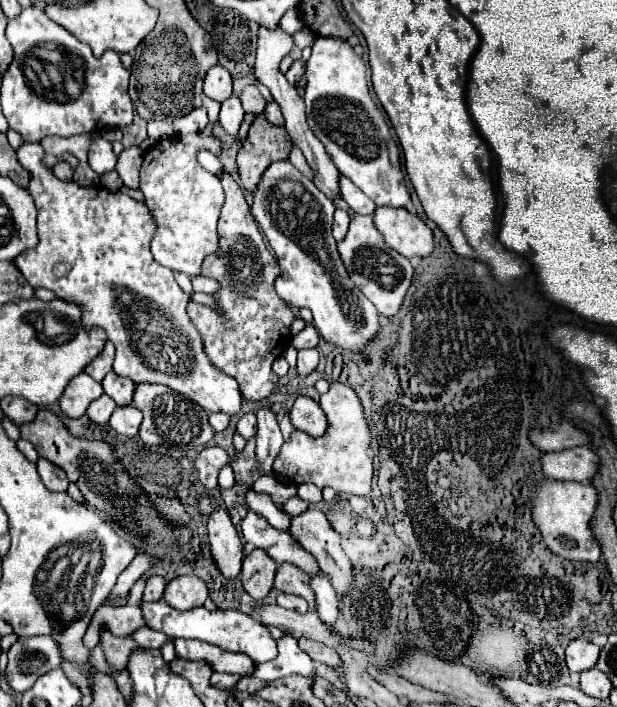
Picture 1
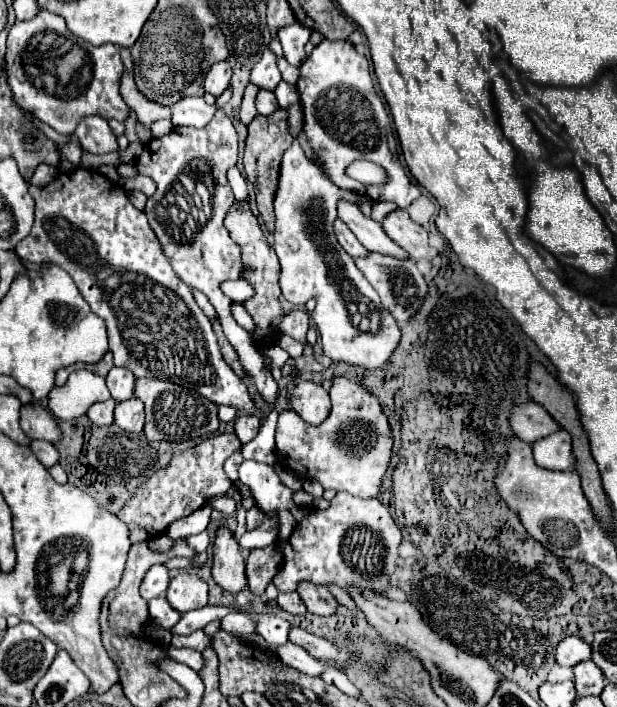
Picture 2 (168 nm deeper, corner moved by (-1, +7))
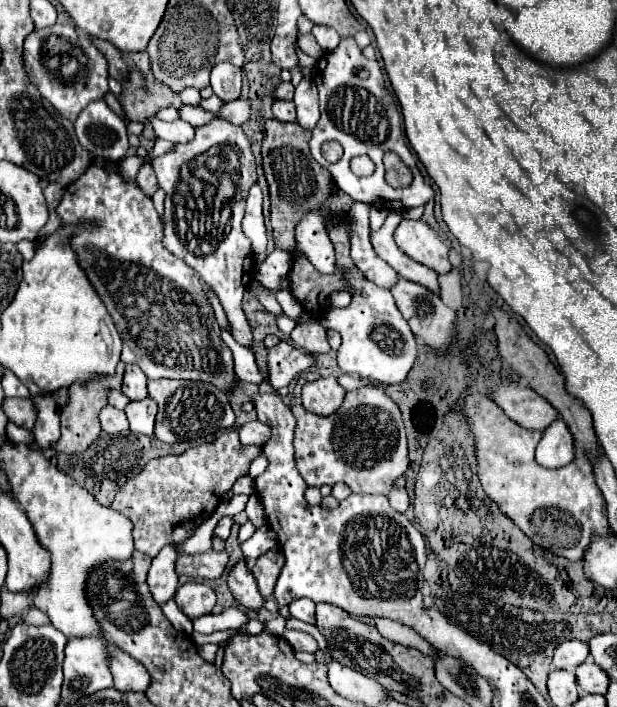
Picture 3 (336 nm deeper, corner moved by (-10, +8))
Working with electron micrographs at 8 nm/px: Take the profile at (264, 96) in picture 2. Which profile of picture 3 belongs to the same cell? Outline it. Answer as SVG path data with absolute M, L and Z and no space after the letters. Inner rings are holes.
M275 101L273 103L273 115L275 119L287 123L287 121L297 121L295 113L295 103L293 101Z

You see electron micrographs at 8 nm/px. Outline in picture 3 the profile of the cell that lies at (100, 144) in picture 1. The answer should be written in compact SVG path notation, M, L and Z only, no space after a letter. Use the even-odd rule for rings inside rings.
M103 99L91 101L85 107L77 121L75 133L79 143L91 153L99 157L107 157L119 161L127 153L127 131L125 123L119 115L115 115Z

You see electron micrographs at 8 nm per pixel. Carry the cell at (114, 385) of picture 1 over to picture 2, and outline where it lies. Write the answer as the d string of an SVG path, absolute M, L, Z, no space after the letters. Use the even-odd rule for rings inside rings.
M112 368L106 376L106 384L108 384L108 390L112 394L112 398L116 402L122 402L122 400L128 400L132 398L134 394L134 374L126 368Z

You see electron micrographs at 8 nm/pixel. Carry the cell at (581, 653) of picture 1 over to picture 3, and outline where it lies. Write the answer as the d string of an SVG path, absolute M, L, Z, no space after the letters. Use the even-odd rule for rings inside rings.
M577 639L565 641L555 649L553 665L557 669L575 669L589 657L589 647Z

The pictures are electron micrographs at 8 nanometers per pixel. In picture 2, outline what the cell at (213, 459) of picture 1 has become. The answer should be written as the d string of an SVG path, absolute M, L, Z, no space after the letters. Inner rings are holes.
M235 433L216 434L206 438L202 444L198 444L182 454L176 454L168 468L158 470L152 474L152 478L134 492L134 496L128 500L128 504L118 512L118 518L128 526L130 540L142 542L150 540L156 534L162 534L174 520L184 518L204 506L212 496L226 494L232 486L224 472L224 460L240 450L240 440Z

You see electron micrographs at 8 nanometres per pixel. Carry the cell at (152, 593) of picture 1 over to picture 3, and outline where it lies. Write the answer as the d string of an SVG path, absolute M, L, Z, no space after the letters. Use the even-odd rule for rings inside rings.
M163 547L163 551L153 559L151 569L149 569L149 589L153 593L155 601L161 601L159 605L167 603L169 599L173 599L179 581L177 581L177 573L175 573L175 551L173 547Z

